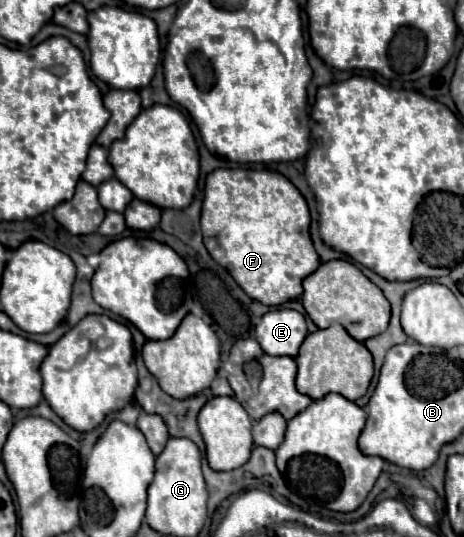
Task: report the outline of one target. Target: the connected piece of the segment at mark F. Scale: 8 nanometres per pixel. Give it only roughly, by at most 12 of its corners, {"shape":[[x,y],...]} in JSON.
{"shape":[[217,168],[203,242],[247,296],[295,300],[321,264],[279,172]]}

